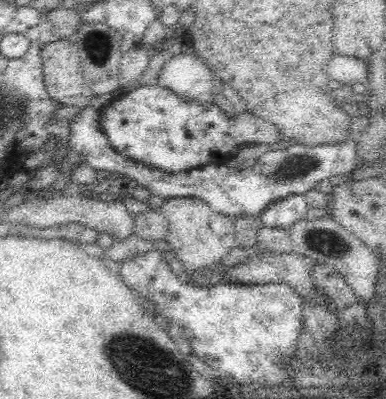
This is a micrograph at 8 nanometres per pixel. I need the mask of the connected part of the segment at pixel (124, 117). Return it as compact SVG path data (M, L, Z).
M157 83L138 86L130 92L115 96L112 101L99 108L99 122L114 151L128 159L151 165L168 173L178 173L208 164L225 164L230 159L234 148L250 143L273 145L281 139L278 126L248 111L242 114L237 112L234 117L228 117L214 101L205 105L191 99L182 99Z

